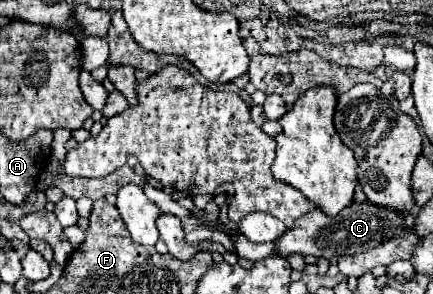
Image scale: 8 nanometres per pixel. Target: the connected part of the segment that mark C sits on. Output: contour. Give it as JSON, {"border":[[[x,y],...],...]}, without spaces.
{"border":[[[353,203],[351,207],[343,209],[339,217],[327,217],[321,213],[321,209],[313,209],[307,215],[303,215],[299,221],[295,221],[293,229],[287,229],[283,237],[275,241],[275,253],[281,257],[287,257],[291,253],[301,253],[303,257],[341,257],[341,255],[357,255],[361,251],[367,251],[383,241],[387,235],[395,235],[395,229],[403,225],[405,215],[389,211],[389,209],[379,209],[375,205],[363,205],[363,203]]]}

